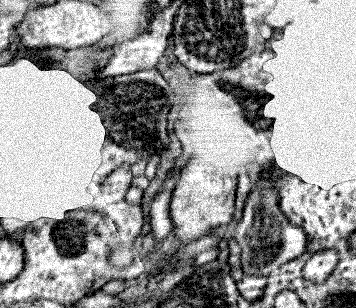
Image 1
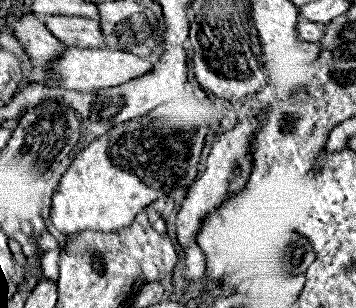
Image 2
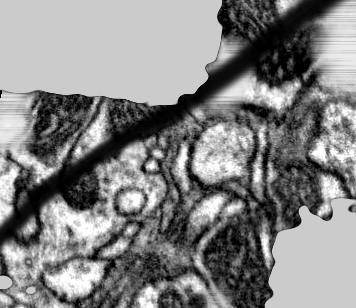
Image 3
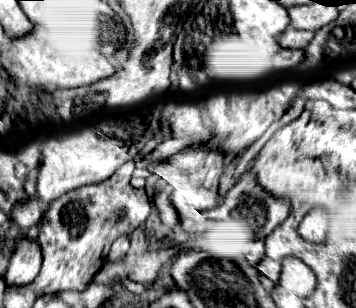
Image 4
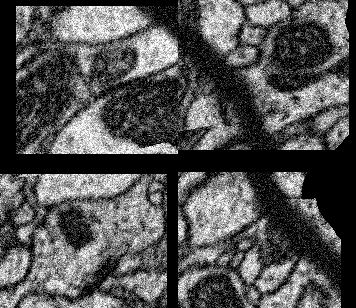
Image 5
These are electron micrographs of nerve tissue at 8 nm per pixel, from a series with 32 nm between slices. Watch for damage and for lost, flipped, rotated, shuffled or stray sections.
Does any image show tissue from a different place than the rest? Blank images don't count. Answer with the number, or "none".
none

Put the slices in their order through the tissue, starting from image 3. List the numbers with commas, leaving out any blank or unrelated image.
3, 1, 4, 5, 2

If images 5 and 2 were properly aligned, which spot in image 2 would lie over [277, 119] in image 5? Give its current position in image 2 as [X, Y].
[335, 114]

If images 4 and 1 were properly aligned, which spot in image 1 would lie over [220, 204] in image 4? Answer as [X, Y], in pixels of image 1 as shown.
[239, 222]

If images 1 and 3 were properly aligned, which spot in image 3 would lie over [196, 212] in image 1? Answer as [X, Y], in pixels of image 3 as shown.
[215, 172]

